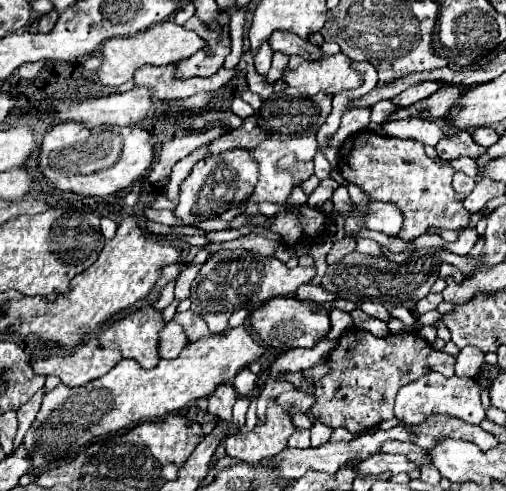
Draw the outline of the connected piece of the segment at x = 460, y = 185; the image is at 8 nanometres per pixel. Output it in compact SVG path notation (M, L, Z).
M456 171L456 175L454 175L454 191L456 191L456 199L458 201L464 201L466 197L468 197L468 193L472 191L472 187L474 187L474 181L470 181L470 177L466 177L466 175L462 175L460 171Z

